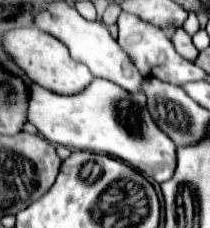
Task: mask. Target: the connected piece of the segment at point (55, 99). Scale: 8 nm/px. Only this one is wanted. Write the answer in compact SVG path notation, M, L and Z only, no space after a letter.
M95 78L89 88L75 96L59 96L47 92L39 84L31 84L29 122L51 144L67 146L69 150L87 150L93 154L109 154L127 162L133 170L155 182L165 182L175 172L175 144L153 122L147 110L145 94L131 94L121 86Z

